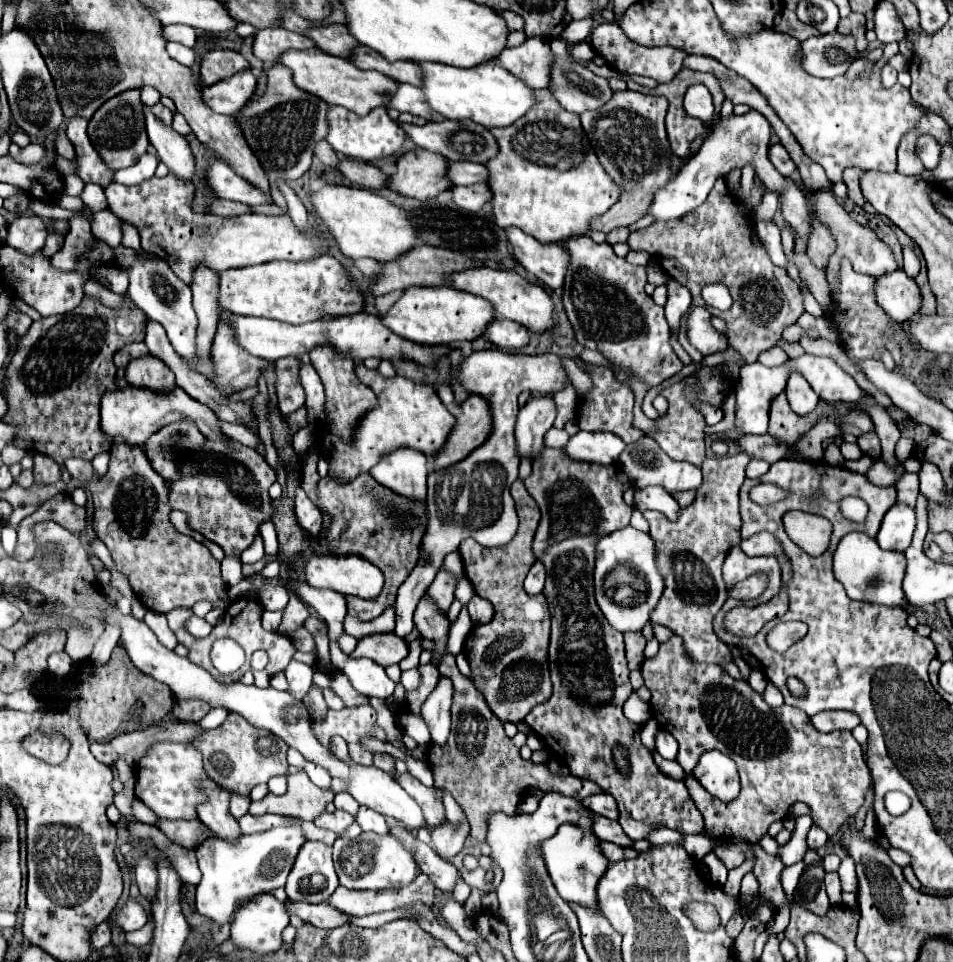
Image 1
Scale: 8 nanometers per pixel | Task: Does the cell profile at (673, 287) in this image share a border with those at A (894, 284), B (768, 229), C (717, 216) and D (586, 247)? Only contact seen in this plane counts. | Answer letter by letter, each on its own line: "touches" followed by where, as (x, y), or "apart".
A: apart
B: apart
C: touches (685, 287)
D: touches (667, 321)

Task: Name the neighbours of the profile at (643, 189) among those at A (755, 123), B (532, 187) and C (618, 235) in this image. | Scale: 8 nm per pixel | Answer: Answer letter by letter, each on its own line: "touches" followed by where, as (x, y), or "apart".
A: touches (664, 185)
B: touches (604, 168)
C: touches (617, 226)

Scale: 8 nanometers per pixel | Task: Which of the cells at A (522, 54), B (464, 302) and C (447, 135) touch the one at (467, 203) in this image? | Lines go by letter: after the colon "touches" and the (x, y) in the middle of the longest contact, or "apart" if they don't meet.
A: apart
B: apart
C: apart

